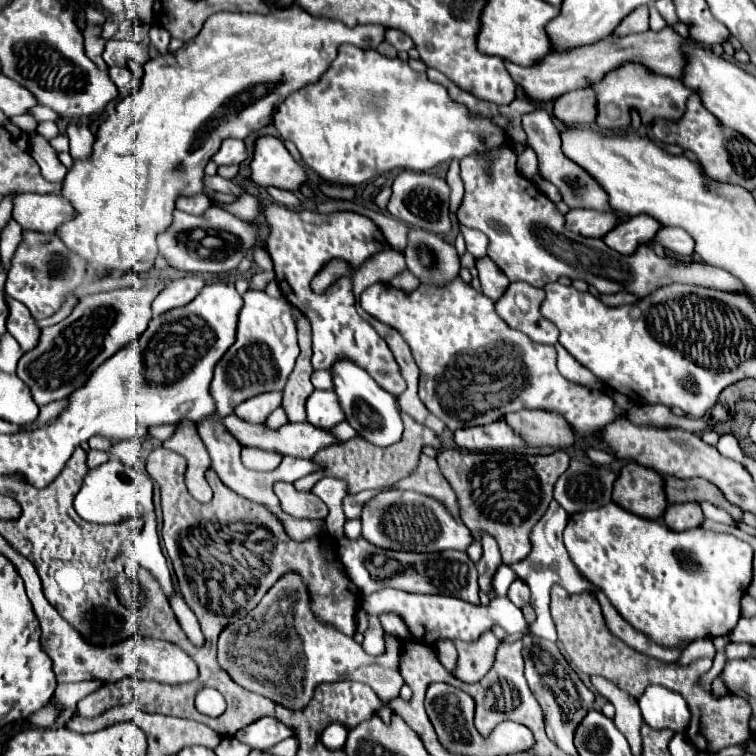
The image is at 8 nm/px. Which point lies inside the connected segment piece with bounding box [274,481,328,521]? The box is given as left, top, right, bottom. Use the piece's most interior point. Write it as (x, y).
(297, 504)

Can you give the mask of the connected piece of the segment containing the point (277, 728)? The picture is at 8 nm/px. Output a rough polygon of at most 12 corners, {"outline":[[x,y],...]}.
{"outline":[[274,717],[240,729],[238,741],[252,749],[270,749],[292,731]]}

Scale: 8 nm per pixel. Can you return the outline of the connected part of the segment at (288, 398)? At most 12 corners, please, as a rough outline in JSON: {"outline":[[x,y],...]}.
{"outline":[[298,321],[300,355],[284,389],[282,407],[290,421],[306,419],[312,393],[310,323]]}

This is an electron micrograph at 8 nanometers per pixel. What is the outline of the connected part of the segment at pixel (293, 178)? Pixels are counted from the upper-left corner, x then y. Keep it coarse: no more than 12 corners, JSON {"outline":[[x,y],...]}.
{"outline":[[280,139],[254,141],[250,167],[260,187],[294,191],[306,179]]}

